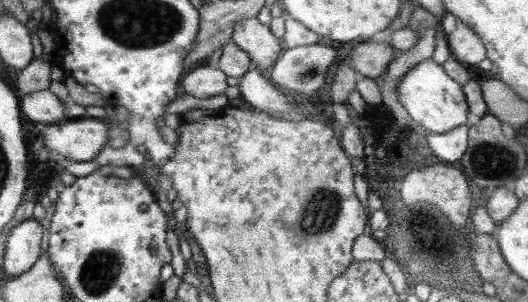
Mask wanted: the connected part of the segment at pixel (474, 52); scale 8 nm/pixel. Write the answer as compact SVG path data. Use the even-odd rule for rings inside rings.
M457 21L455 30L446 37L452 57L465 65L479 65L487 58L485 46L479 36L475 34L466 24Z

